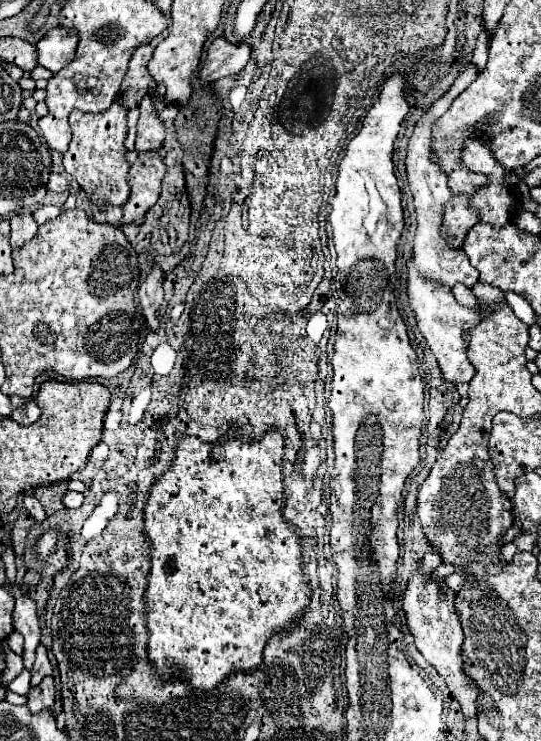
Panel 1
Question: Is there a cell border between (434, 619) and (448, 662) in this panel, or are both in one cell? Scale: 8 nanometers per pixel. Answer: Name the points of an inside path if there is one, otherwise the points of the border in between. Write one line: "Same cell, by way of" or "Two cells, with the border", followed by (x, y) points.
Same cell, by way of (434, 641)

